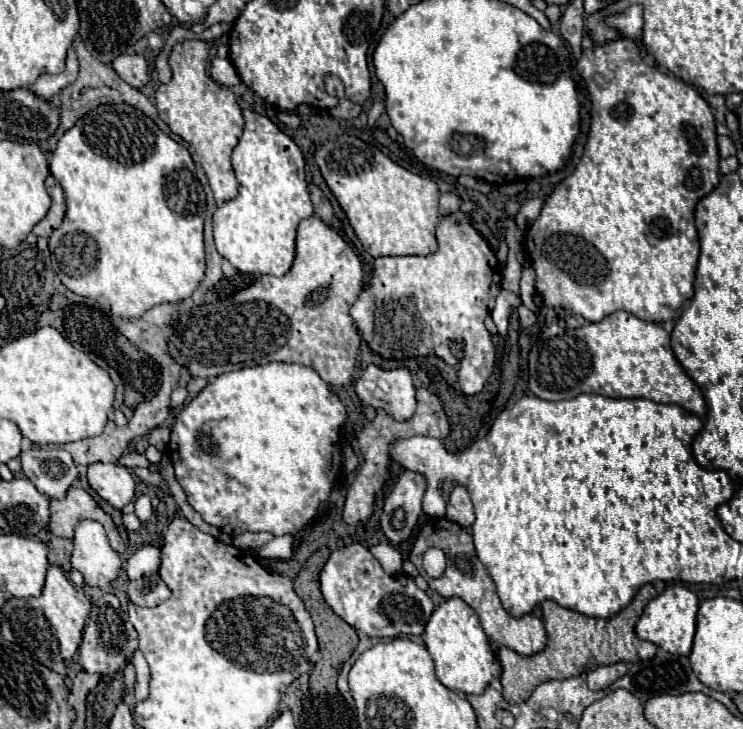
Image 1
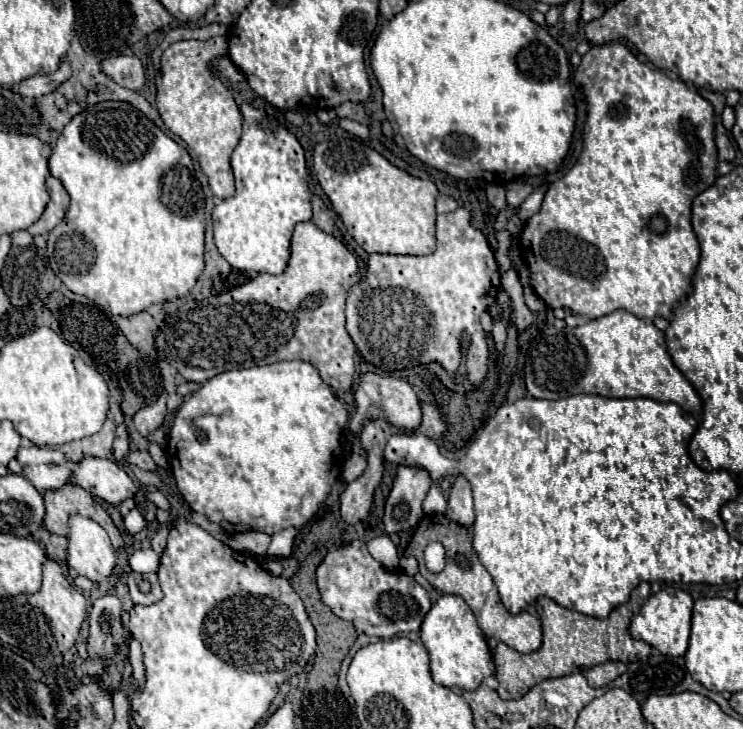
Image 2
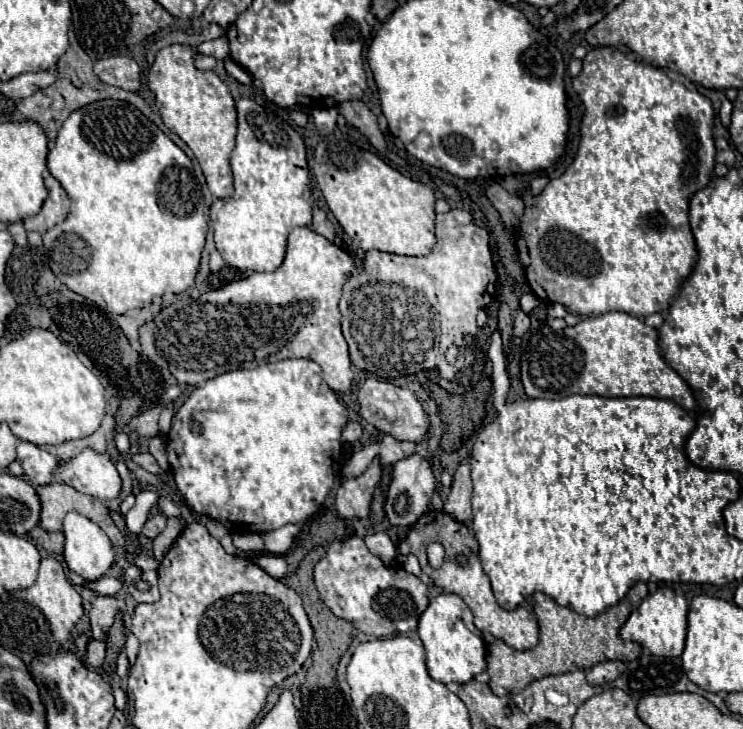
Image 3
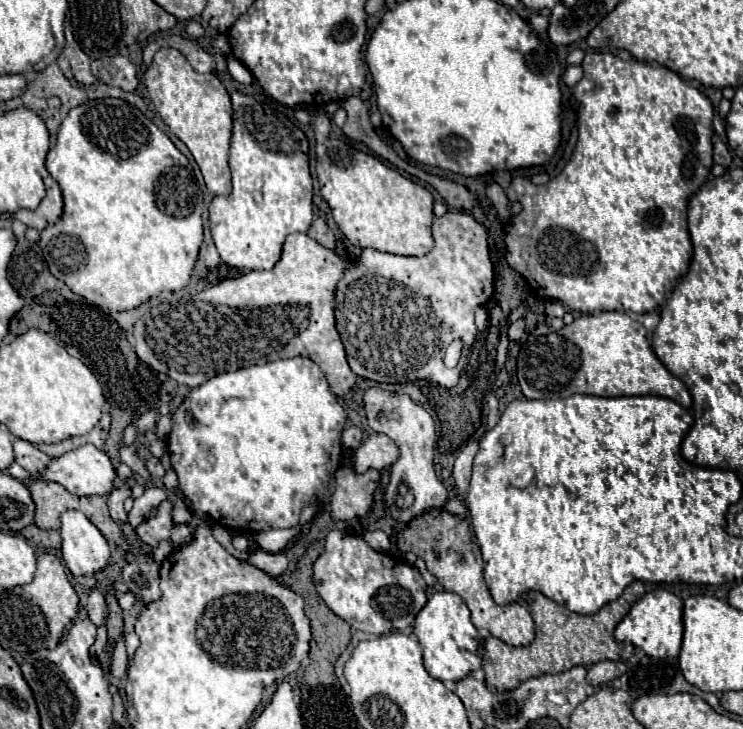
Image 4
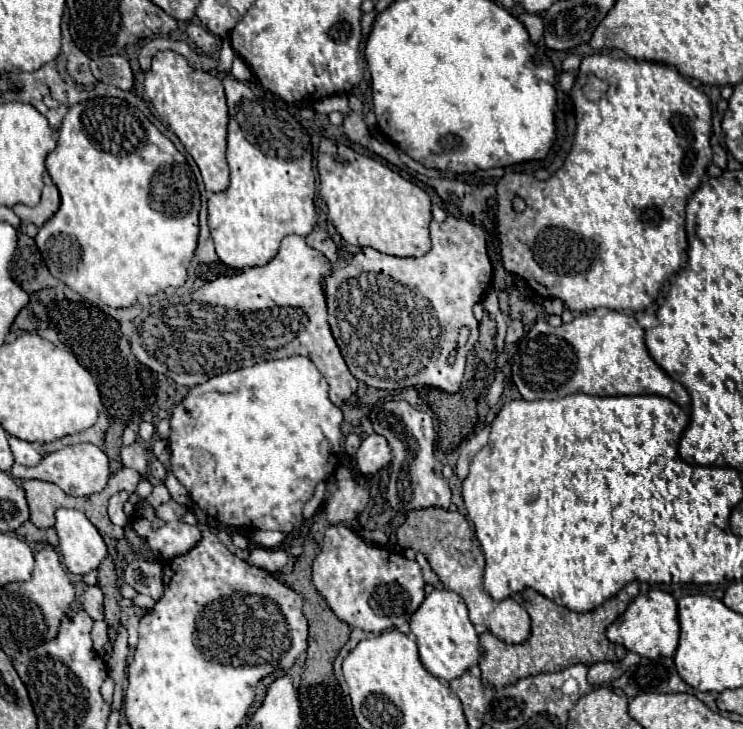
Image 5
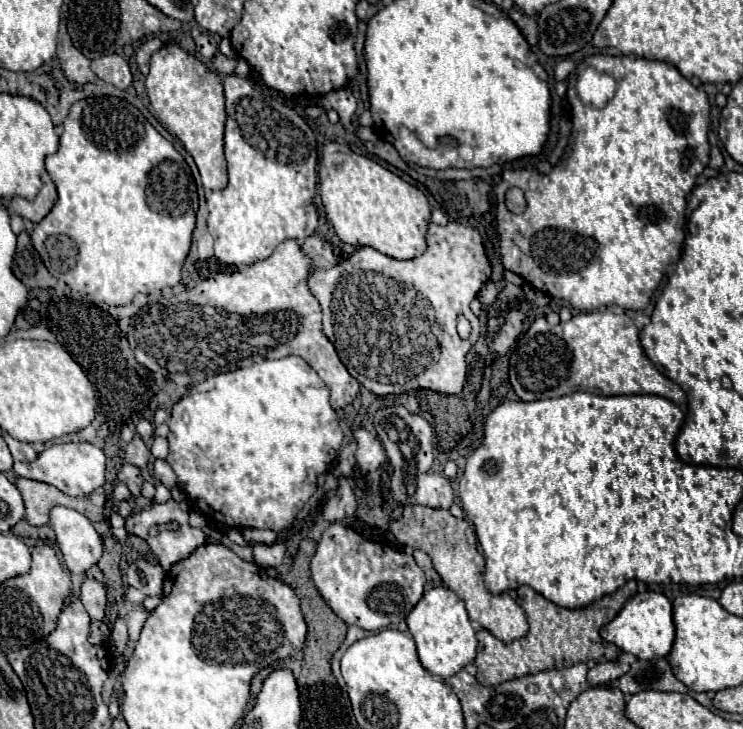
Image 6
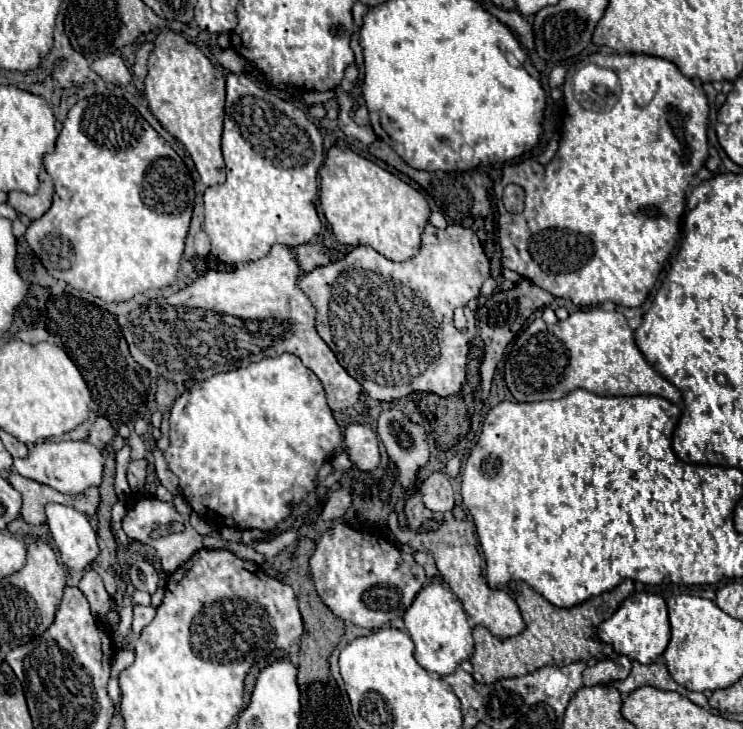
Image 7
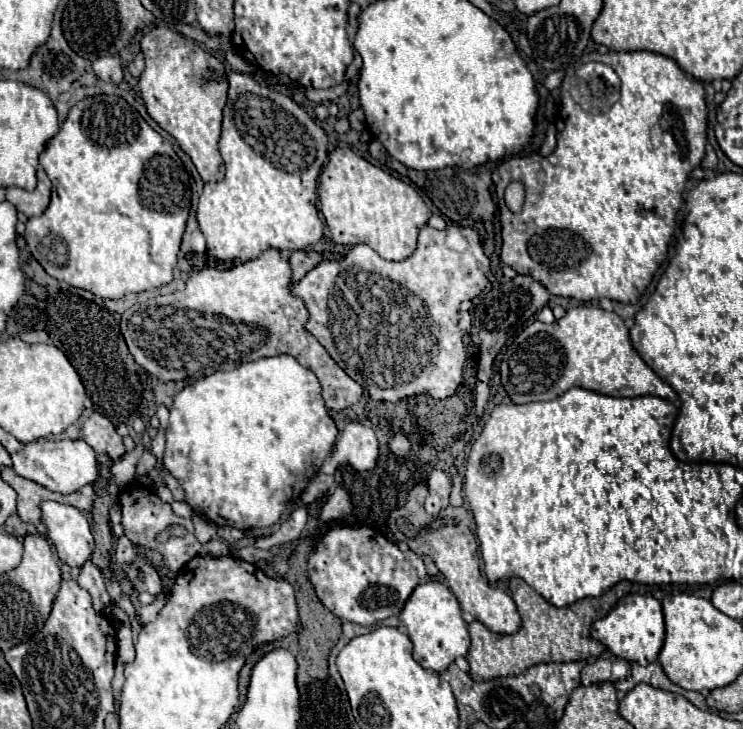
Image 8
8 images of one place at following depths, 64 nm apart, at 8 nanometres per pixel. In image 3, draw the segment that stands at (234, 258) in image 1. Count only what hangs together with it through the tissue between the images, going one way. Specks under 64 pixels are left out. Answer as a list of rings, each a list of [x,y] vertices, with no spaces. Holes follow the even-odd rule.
[[[250,98],[236,102],[238,134],[230,156],[234,194],[214,200],[210,218],[214,242],[228,266],[240,272],[274,272],[286,252],[286,238],[294,226],[312,222],[312,190],[302,136],[284,120],[270,120],[266,110]]]

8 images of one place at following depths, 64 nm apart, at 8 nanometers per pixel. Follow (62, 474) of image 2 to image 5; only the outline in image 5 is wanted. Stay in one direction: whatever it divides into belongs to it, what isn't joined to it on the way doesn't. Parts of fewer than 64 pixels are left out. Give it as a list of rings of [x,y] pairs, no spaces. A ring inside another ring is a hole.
[[[10,436],[10,448],[12,448],[12,454],[14,454],[14,460],[18,464],[24,464],[24,466],[36,466],[42,456],[40,452],[30,444],[30,442],[24,442],[24,440],[18,440],[14,436]]]

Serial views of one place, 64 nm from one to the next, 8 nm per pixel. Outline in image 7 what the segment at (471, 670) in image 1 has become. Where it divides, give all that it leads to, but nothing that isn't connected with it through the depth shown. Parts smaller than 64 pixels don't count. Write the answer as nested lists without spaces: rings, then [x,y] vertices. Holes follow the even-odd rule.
[[[440,582],[426,584],[420,594],[416,594],[412,606],[402,616],[406,630],[416,644],[416,662],[426,668],[428,672],[434,672],[438,676],[452,674],[462,660],[468,660],[474,652],[474,640],[472,640],[472,628],[468,624],[468,618],[464,614],[462,602],[456,598],[456,594]]]

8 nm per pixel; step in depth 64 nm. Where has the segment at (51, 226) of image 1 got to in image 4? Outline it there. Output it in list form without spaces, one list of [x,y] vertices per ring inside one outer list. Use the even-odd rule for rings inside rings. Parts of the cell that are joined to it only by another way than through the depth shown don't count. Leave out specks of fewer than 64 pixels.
[[[50,174],[44,176],[44,184],[46,184],[46,196],[42,198],[40,206],[36,210],[18,210],[14,214],[16,220],[22,220],[26,226],[32,228],[46,228],[48,224],[58,222],[60,214],[62,214],[62,194],[60,194],[60,186],[50,178]]]

